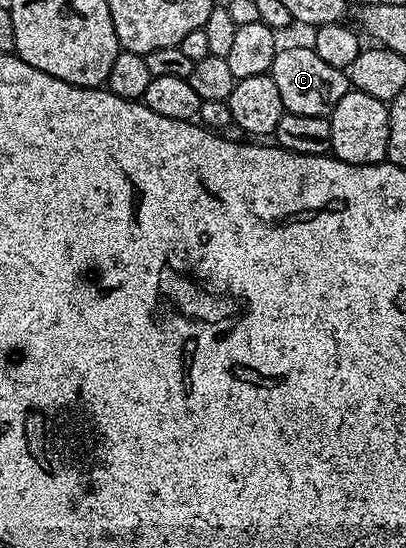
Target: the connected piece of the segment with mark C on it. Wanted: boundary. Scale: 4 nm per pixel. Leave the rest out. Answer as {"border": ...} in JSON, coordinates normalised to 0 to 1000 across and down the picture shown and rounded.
{"border":[[[766,84],[692,86],[670,115],[665,137],[675,142],[675,157],[685,157],[700,203],[714,208],[815,214],[823,193],[833,193],[833,186],[842,186],[842,179],[862,164],[855,130],[810,120],[800,109],[783,106],[778,89]]]}

